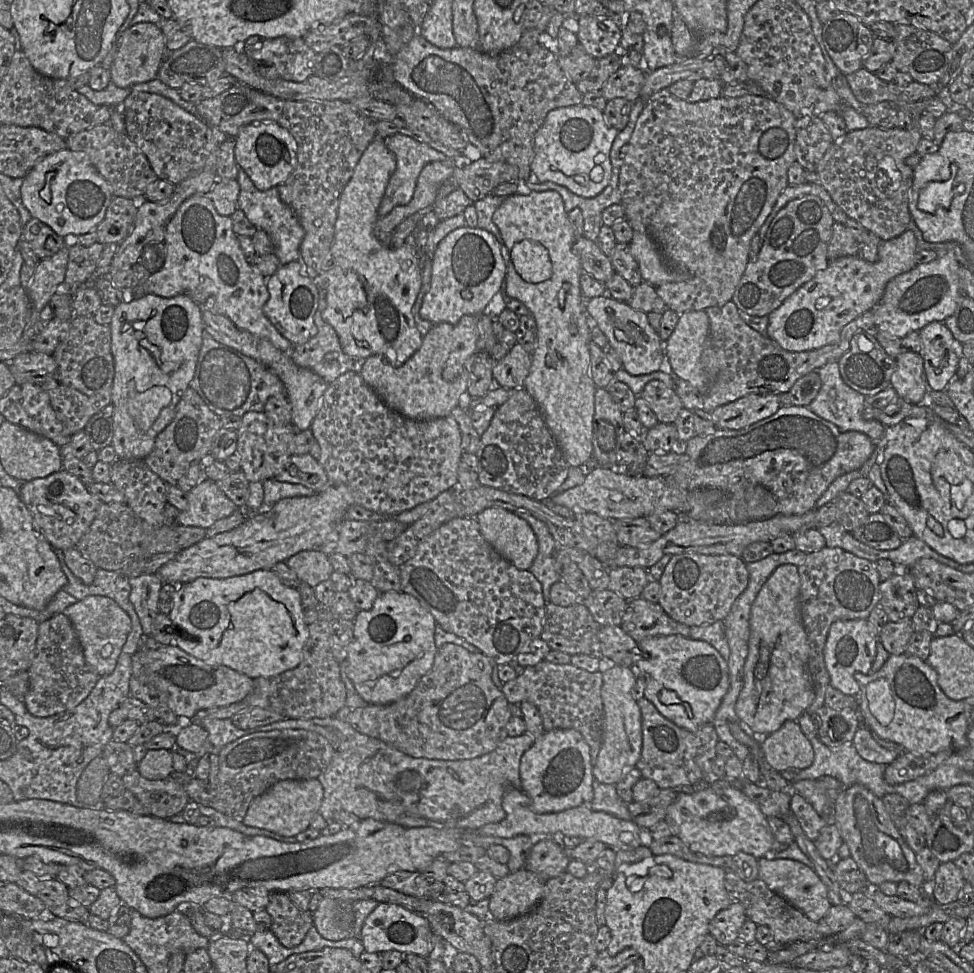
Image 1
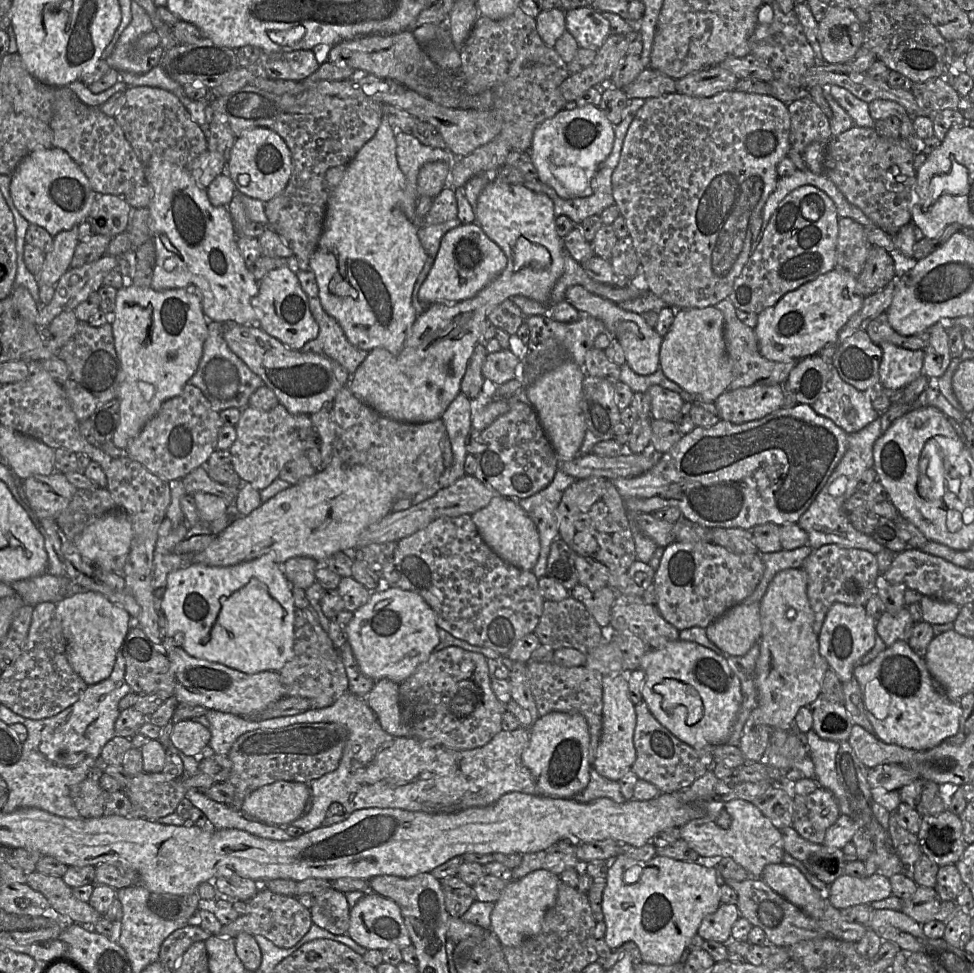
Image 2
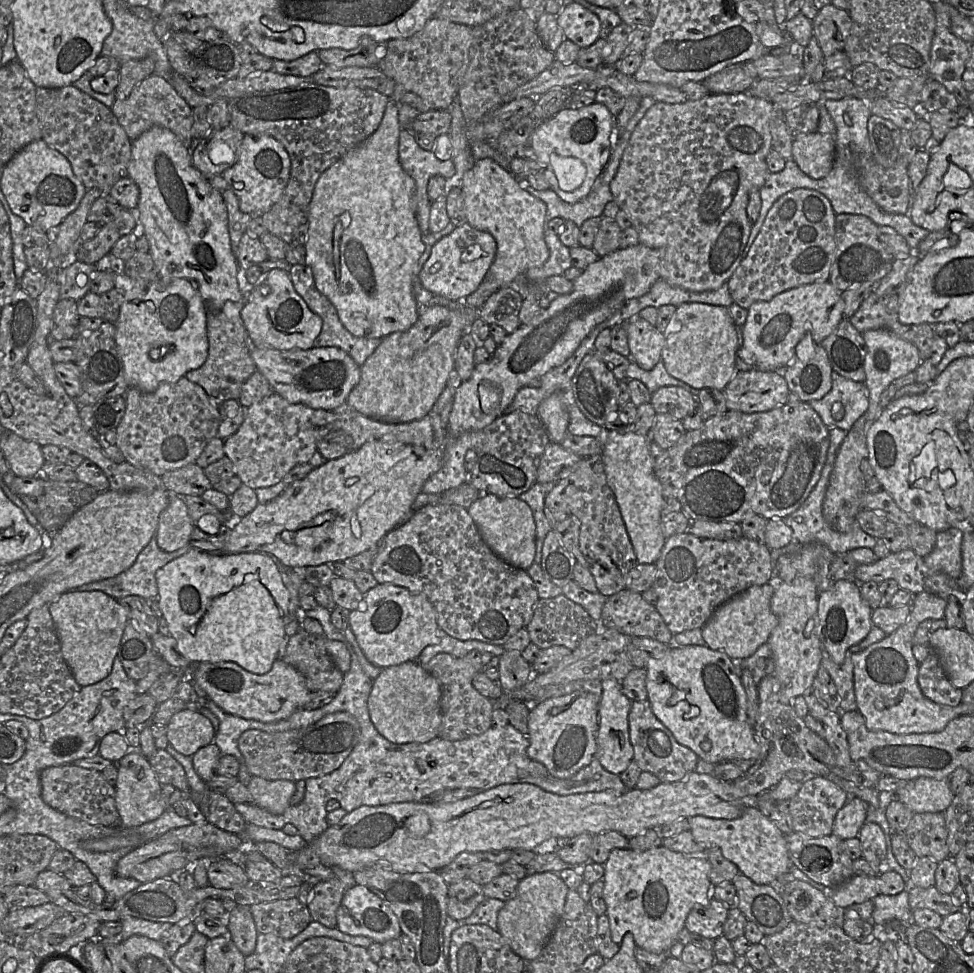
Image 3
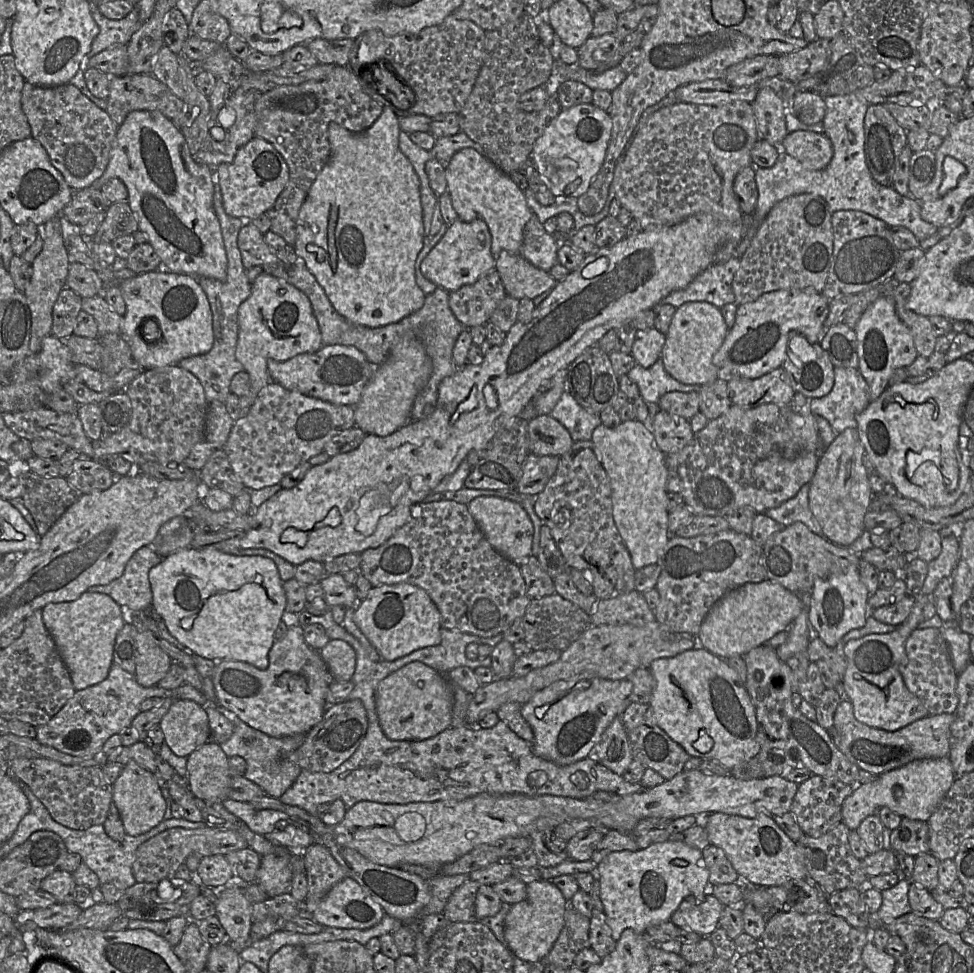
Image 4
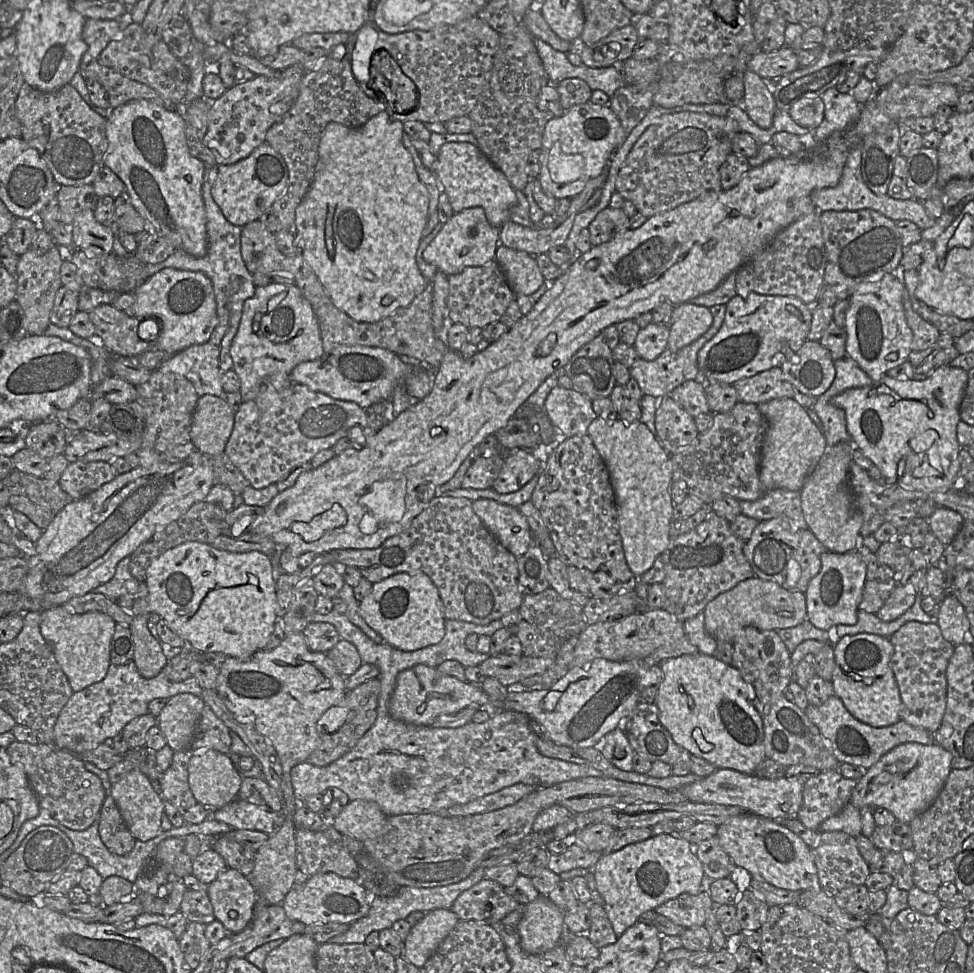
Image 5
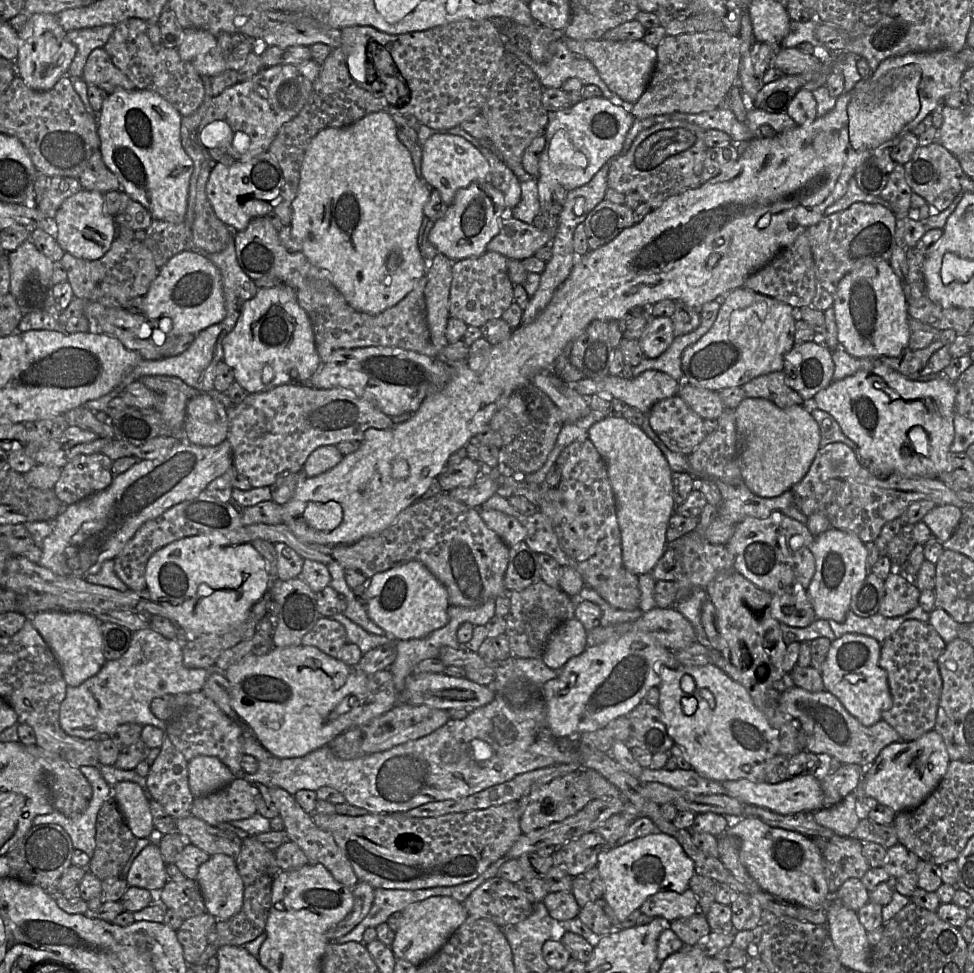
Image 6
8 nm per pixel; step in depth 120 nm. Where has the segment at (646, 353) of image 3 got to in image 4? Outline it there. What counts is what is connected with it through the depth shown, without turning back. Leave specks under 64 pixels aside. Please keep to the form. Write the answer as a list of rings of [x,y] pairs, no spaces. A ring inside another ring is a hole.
[[[655,327],[638,330],[631,354],[637,364],[649,368],[661,357],[665,342],[666,334],[661,333]]]

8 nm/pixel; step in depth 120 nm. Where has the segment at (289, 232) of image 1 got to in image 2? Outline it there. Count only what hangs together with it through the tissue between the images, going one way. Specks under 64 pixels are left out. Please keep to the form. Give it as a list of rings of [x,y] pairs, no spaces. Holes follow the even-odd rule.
[[[236,190],[236,194],[232,198],[232,200],[229,202],[229,204],[227,205],[227,209],[231,215],[235,230],[237,232],[237,239],[238,239],[238,232],[240,230],[242,230],[249,222],[259,222],[259,223],[268,227],[269,222],[268,222],[268,218],[265,214],[265,203],[259,199],[251,198],[249,196],[242,194],[242,193],[239,193]]]

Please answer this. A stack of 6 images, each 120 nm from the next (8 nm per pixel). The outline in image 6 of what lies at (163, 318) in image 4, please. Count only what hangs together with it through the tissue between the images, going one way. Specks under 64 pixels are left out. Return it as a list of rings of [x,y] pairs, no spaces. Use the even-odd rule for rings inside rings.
[[[183,250],[170,258],[151,282],[144,296],[143,315],[150,320],[167,317],[171,320],[171,336],[198,334],[206,328],[221,322],[226,316],[222,277],[217,267],[203,253]]]

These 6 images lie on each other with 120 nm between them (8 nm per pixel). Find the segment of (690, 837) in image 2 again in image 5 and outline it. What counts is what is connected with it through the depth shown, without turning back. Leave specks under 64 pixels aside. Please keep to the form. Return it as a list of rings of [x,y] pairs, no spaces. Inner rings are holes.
[[[755,814],[735,816],[718,826],[716,837],[735,866],[746,869],[752,878],[786,890],[823,891],[811,848],[783,822]]]

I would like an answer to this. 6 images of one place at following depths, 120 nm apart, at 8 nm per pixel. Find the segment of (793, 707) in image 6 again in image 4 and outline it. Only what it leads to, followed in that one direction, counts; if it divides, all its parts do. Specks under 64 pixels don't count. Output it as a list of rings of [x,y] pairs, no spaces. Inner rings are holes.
[[[843,699],[835,712],[830,735],[834,744],[852,763],[862,770],[881,775],[914,760],[948,757],[954,720],[954,714],[927,716],[897,731],[889,732],[859,722],[854,716],[851,702]]]

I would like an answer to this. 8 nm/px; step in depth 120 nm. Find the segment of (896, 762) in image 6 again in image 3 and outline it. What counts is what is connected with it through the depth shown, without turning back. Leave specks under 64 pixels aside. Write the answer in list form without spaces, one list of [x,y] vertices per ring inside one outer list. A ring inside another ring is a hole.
[[[929,777],[908,781],[895,795],[895,799],[904,803],[914,813],[944,813],[953,797],[948,779],[936,780]],[[858,797],[851,799],[838,811],[832,834],[844,841],[858,837],[867,815],[868,804]]]

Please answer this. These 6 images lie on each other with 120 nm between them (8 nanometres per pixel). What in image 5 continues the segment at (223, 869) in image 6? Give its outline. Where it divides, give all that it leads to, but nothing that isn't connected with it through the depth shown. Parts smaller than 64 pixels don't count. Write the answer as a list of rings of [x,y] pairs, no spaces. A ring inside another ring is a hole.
[[[227,867],[207,886],[215,919],[224,925],[228,933],[243,931],[257,905],[257,894],[248,878]]]

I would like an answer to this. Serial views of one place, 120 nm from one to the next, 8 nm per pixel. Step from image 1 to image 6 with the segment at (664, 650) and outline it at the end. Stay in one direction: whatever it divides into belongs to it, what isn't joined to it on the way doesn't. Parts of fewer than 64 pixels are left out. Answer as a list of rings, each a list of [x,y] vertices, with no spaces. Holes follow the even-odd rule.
[[[712,663],[677,669],[661,666],[656,672],[661,678],[658,708],[662,721],[669,737],[687,755],[692,769],[720,783],[739,779],[765,782],[766,768],[779,754],[779,741],[747,689]],[[685,675],[694,680],[692,694],[681,689],[681,679]]]

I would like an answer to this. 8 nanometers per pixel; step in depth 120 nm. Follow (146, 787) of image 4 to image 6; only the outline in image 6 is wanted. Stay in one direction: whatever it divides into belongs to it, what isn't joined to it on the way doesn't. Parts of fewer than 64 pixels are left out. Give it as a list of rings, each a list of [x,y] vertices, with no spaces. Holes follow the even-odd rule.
[[[119,782],[113,788],[113,797],[133,835],[138,839],[149,838],[154,825],[142,788],[134,782]]]

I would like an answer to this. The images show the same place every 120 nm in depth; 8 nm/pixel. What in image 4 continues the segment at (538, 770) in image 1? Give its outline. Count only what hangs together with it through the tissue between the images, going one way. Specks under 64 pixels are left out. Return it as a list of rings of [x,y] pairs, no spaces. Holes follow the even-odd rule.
[[[591,673],[557,681],[537,692],[522,704],[521,710],[534,732],[534,754],[558,765],[570,765],[593,756],[606,729],[630,702],[631,692],[630,679],[608,680]]]

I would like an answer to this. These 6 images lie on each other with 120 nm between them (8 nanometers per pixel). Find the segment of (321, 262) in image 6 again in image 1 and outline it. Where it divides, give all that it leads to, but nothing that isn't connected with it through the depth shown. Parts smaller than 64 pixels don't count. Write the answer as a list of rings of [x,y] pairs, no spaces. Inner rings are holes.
[[[378,136],[369,144],[357,163],[354,173],[342,191],[335,237],[331,248],[330,267],[313,279],[324,290],[326,308],[322,319],[335,330],[342,350],[354,360],[361,362],[371,355],[387,358],[393,367],[403,365],[421,346],[422,335],[412,315],[412,307],[422,284],[419,250],[405,243],[399,248],[383,245],[374,234],[379,219],[378,209],[388,182],[396,169],[396,157]]]

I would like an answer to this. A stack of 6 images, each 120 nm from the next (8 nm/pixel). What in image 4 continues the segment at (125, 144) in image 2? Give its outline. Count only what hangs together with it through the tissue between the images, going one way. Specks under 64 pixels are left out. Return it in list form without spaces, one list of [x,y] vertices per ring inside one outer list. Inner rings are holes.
[[[25,81],[21,104],[31,128],[31,137],[45,148],[51,164],[61,173],[73,191],[90,187],[102,176],[109,163],[118,128],[106,111],[96,106],[70,82],[61,86],[42,87]]]

